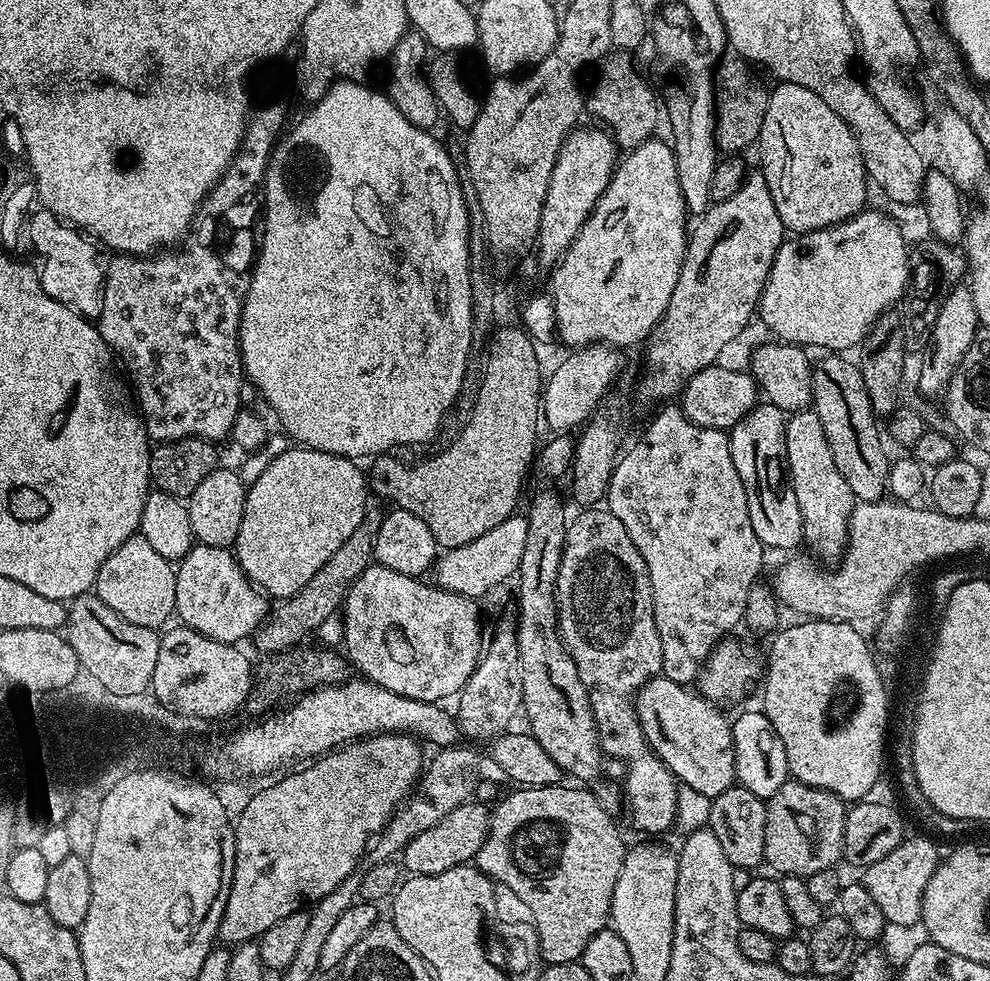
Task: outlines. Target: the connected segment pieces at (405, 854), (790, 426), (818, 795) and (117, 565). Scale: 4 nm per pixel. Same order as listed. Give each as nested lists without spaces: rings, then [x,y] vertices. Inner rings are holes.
[[[469,802],[458,806],[440,822],[405,845],[402,851],[403,871],[414,876],[429,876],[442,874],[442,870],[450,870],[459,864],[475,861],[478,850],[482,850],[482,842],[486,842],[488,827],[491,824],[492,817],[487,803]]]
[[[816,411],[793,412],[787,417],[786,458],[794,498],[798,498],[798,510],[802,514],[803,543],[806,548],[808,544],[807,551],[820,562],[839,561],[848,544],[850,514],[858,501],[851,492],[849,483],[842,478],[841,471],[834,464],[823,424]]]
[[[789,778],[766,803],[764,864],[772,867],[773,873],[807,878],[841,863],[848,817],[845,801],[833,792]]]
[[[137,534],[126,538],[126,542],[122,542],[122,546],[118,546],[118,550],[102,562],[94,595],[106,602],[114,614],[122,614],[126,622],[160,630],[169,623],[168,619],[173,619],[176,611],[176,568],[173,561],[162,558],[162,554],[158,554],[158,550],[154,550],[144,536]]]

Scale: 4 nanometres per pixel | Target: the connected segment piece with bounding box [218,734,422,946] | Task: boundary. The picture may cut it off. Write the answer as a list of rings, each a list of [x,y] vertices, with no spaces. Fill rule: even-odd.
[[[377,734],[361,738],[299,770],[284,774],[289,776],[281,775],[277,784],[254,793],[241,810],[240,817],[234,820],[236,861],[226,910],[220,919],[219,943],[235,946],[255,941],[263,932],[270,930],[274,922],[286,918],[286,914],[301,911],[307,900],[317,902],[357,871],[356,863],[361,863],[374,834],[383,831],[420,780],[422,758],[420,760],[419,747],[421,745],[407,734]]]

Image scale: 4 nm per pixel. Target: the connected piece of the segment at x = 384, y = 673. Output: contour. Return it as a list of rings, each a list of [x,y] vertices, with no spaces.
[[[373,563],[364,573],[358,577],[352,585],[349,586],[348,592],[344,596],[342,605],[342,619],[344,621],[344,639],[342,643],[347,659],[350,661],[351,667],[357,668],[359,675],[365,680],[382,686],[386,690],[390,690],[394,694],[402,694],[406,698],[414,698],[422,702],[444,702],[447,696],[455,697],[466,686],[468,679],[474,674],[475,668],[482,657],[482,642],[480,644],[480,608],[475,599],[471,596],[464,596],[460,592],[451,592],[445,588],[436,587],[435,583],[428,582],[423,584],[423,579],[415,576],[407,576],[406,574],[398,574],[398,570],[390,570],[382,567],[381,564]]]

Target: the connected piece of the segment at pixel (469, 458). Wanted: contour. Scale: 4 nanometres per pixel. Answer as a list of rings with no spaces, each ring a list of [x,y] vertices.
[[[497,327],[488,343],[489,361],[477,401],[470,415],[468,425],[456,436],[456,441],[449,448],[441,450],[437,456],[407,468],[395,460],[395,455],[381,454],[371,461],[372,469],[366,472],[366,479],[373,497],[381,496],[389,500],[389,505],[410,510],[417,518],[422,518],[430,526],[437,545],[447,550],[466,546],[474,538],[482,538],[486,530],[494,530],[498,522],[506,522],[517,511],[516,503],[520,500],[520,491],[524,488],[524,479],[528,468],[533,467],[538,451],[536,444],[536,423],[542,420],[542,376],[540,380],[540,356],[536,353],[533,337],[523,327]]]

